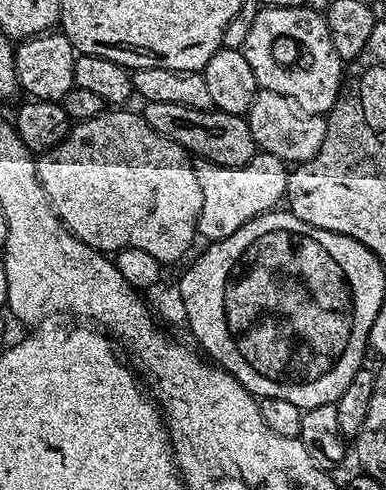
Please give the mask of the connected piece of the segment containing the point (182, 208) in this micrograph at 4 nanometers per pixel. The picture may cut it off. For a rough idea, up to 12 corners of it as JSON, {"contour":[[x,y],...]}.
{"contour":[[137,111],[37,157],[97,252],[174,264],[204,206],[194,160]]}

